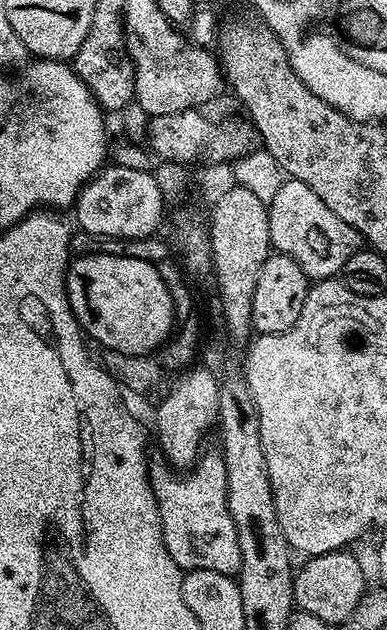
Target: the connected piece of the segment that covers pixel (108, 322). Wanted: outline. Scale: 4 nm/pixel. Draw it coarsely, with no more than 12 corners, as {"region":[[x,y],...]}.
{"region":[[74,256],[69,306],[102,350],[143,357],[174,332],[158,266]]}

